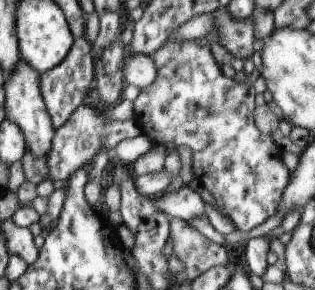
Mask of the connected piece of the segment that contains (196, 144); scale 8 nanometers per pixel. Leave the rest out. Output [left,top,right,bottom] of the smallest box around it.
[134,40,290,232]

